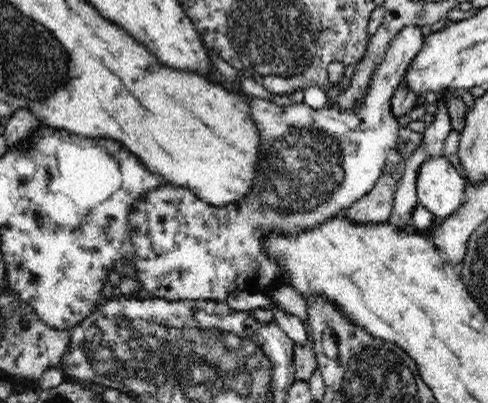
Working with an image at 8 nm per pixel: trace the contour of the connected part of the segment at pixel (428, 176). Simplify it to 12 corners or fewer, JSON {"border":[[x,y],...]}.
{"border":[[443,156],[421,164],[419,203],[436,217],[463,204],[466,180]]}

